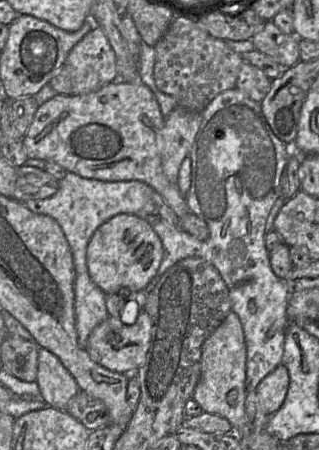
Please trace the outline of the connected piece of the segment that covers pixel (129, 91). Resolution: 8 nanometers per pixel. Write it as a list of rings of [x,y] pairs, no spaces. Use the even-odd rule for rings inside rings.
[[[117,78],[97,91],[82,95],[56,94],[39,105],[34,118],[23,138],[28,158],[52,160],[67,172],[82,177],[102,181],[142,181],[160,193],[179,218],[190,210],[186,197],[178,185],[169,181],[162,167],[161,153],[157,146],[157,137],[164,126],[159,103],[152,90],[140,80],[125,82]]]

